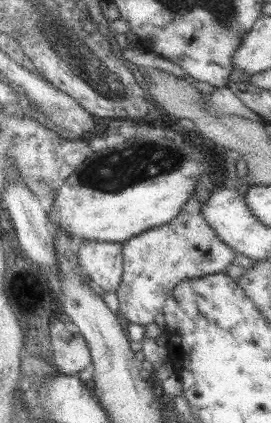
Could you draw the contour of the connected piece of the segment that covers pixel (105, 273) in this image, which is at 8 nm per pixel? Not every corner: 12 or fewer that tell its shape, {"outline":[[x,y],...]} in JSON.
{"outline":[[83,240],[80,271],[104,291],[122,283],[123,243]]}

